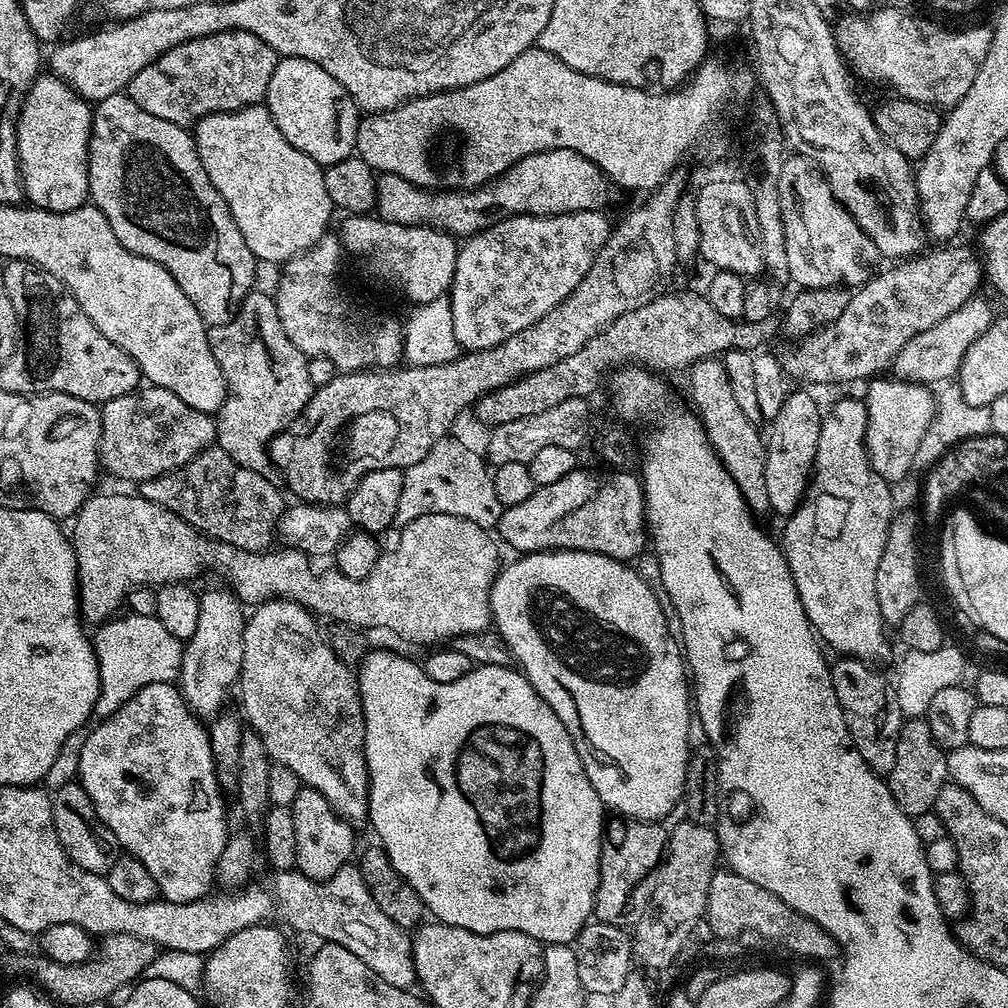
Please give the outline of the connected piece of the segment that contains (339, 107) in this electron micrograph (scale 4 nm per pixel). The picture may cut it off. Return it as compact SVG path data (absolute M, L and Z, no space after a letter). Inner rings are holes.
M286 56L276 61L274 78L270 78L266 107L278 130L302 154L306 154L315 164L327 166L334 162L342 162L347 156L356 152L356 127L360 125L361 117L358 115L356 103L350 98L350 94L322 66L310 62L306 58L294 58Z

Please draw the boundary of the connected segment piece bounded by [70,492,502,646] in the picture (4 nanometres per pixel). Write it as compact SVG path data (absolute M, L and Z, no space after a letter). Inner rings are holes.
M116 492L113 496L96 495L89 495L84 501L74 517L76 525L72 532L70 528L76 559L76 591L80 615L89 625L92 623L92 626L99 626L113 614L119 613L134 586L192 582L199 572L213 572L214 575L221 576L225 580L221 581L236 595L241 605L255 606L265 600L292 600L317 617L329 616L329 621L353 624L361 630L385 628L412 644L436 646L458 636L483 632L492 619L492 583L502 567L502 559L500 560L500 552L496 549L497 541L493 533L464 517L428 513L414 518L399 529L400 541L396 548L389 552L387 549L381 554L374 570L370 570L366 578L355 580L346 578L346 574L339 572L335 566L328 566L325 572L316 573L312 569L313 561L294 548L285 547L280 550L284 552L238 550L236 546L197 532L170 510L139 494L123 496Z

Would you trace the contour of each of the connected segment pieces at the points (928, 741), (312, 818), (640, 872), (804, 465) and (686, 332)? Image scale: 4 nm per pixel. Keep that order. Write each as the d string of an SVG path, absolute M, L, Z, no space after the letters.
M905 719L898 734L898 758L894 758L894 770L890 770L886 777L894 802L898 802L900 809L913 818L931 812L935 809L938 794L949 780L948 757L945 749L934 742L927 719Z
M300 787L298 798L294 798L291 809L294 818L295 867L311 880L329 880L343 864L353 859L353 825L342 819L316 788Z
M631 818L607 821L600 846L600 874L596 881L594 916L599 923L616 924L628 904L628 895L661 867L668 846L669 829L663 823Z
M789 391L786 402L782 402L782 410L770 421L769 432L766 432L768 453L766 454L766 498L768 507L781 518L787 518L800 507L808 491L810 477L814 471L816 451L818 450L818 434L820 433L820 421L822 411L816 405L816 400L808 392Z
M680 290L678 292L667 291L660 293L637 310L627 311L620 315L611 326L601 331L594 338L588 340L582 350L560 359L553 366L546 366L543 370L531 372L530 375L522 376L519 380L500 387L488 395L484 395L473 405L472 411L478 421L486 424L488 428L505 424L510 421L517 421L518 418L533 417L544 410L552 409L560 402L566 401L569 397L591 397L591 393L599 386L602 374L611 373L617 368L625 366L643 366L652 370L660 368L687 369L688 365L696 360L709 359L721 355L730 349L742 350L743 352L756 352L768 346L781 331L781 321L775 316L764 318L759 322L749 320L730 319L719 313L714 306L710 305L708 298L703 293L696 293L692 290Z

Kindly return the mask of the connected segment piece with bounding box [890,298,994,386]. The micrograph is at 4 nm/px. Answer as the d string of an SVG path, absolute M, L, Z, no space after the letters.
M981 298L968 300L960 309L954 310L948 317L943 318L937 325L923 330L914 338L910 338L890 365L895 379L905 382L919 382L932 386L935 380L948 380L959 373L966 350L992 324L994 313L986 301Z

